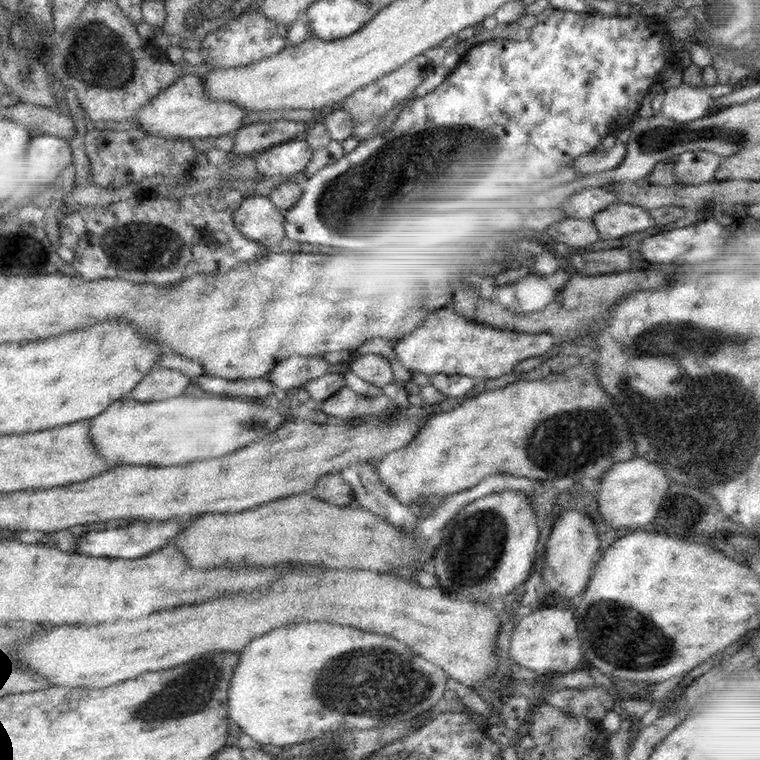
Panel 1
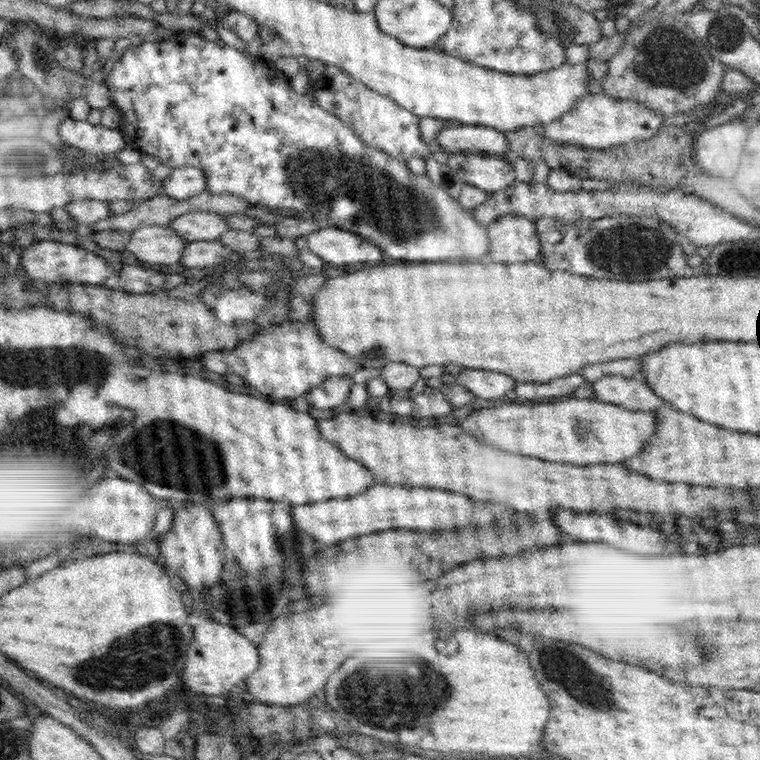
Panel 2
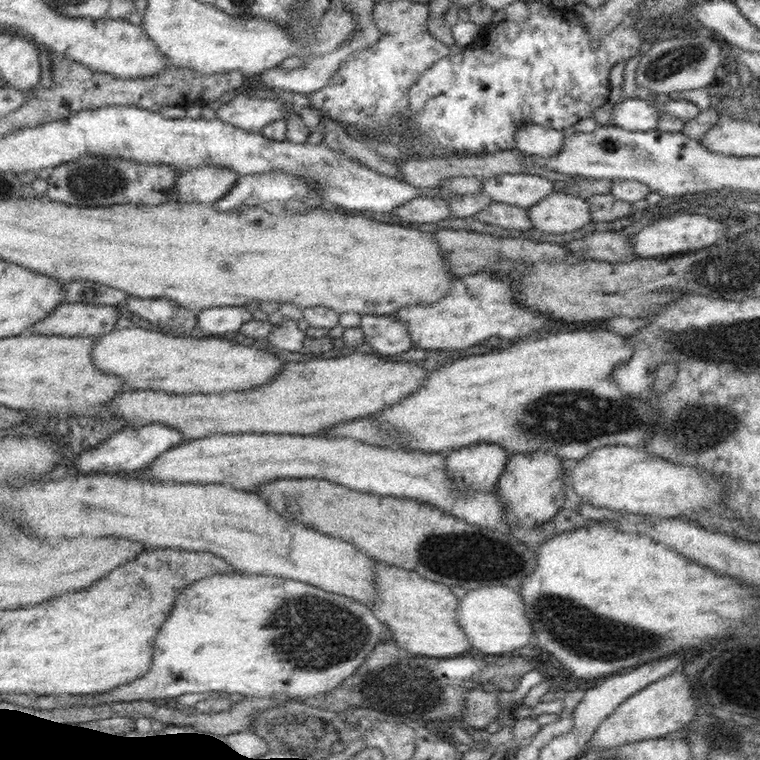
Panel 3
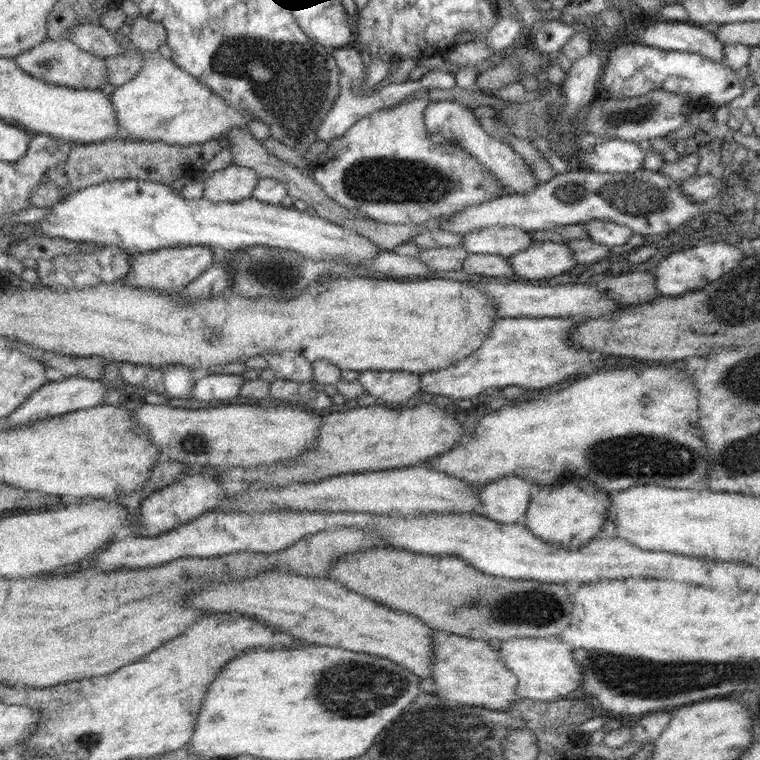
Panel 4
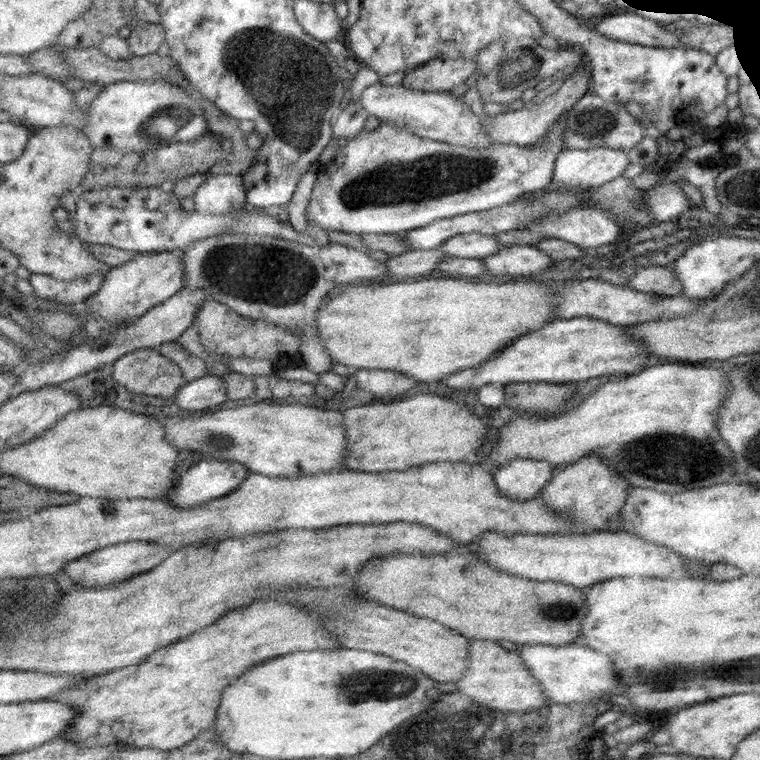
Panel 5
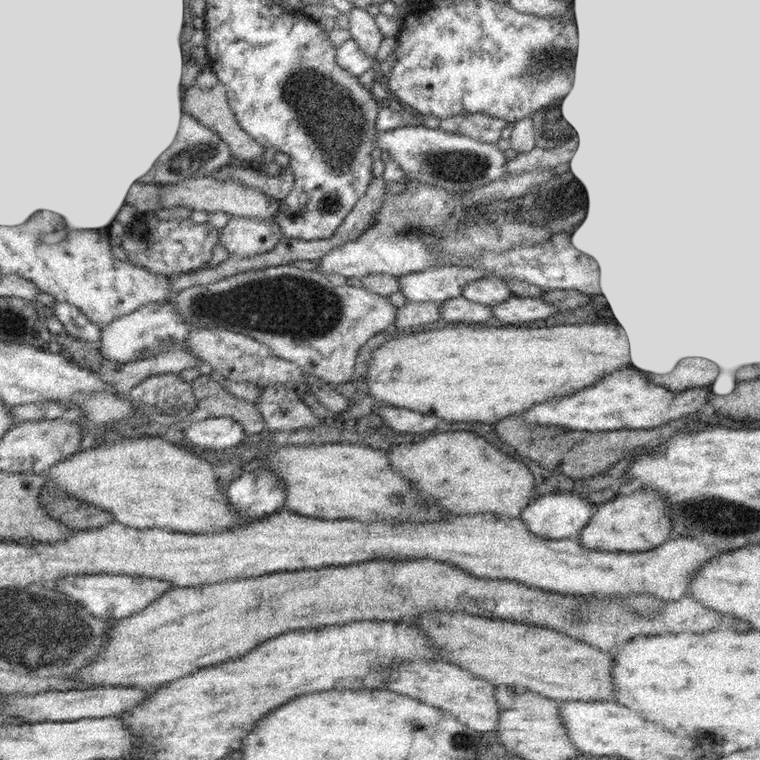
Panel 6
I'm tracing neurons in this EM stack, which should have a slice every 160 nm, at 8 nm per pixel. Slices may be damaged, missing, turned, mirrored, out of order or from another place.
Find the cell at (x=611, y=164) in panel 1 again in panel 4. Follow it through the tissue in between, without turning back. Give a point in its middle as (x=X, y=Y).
(x=453, y=120)

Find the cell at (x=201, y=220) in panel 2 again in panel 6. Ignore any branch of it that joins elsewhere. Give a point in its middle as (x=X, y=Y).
(x=487, y=291)

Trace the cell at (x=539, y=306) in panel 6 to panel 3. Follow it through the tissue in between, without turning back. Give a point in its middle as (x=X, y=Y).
(x=558, y=213)

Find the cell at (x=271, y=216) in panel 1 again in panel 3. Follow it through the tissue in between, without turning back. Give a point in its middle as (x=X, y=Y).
(x=207, y=185)

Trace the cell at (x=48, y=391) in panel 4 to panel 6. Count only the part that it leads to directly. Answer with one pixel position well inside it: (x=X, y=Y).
(x=30, y=447)

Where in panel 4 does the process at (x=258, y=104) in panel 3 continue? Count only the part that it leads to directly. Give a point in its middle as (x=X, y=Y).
(x=233, y=184)

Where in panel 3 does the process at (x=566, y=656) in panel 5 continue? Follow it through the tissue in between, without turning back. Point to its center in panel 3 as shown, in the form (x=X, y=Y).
(x=494, y=619)

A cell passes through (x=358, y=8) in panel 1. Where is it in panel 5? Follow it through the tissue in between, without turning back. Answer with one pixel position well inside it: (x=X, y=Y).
(x=318, y=19)

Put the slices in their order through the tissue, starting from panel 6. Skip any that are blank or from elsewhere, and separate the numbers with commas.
6, 5, 4, 3, 2, 1

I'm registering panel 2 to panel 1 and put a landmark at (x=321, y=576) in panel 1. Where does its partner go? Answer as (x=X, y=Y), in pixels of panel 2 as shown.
(x=454, y=584)

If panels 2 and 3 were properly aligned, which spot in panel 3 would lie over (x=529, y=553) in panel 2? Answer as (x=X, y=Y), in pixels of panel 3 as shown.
(x=181, y=484)

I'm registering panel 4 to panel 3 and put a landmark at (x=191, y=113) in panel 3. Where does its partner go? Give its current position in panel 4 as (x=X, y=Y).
(x=186, y=181)

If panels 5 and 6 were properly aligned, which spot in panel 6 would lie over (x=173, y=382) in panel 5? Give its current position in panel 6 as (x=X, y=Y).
(x=198, y=411)

